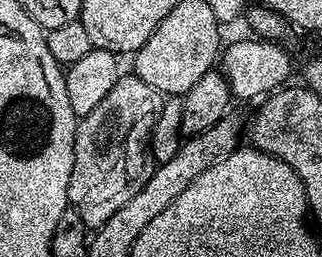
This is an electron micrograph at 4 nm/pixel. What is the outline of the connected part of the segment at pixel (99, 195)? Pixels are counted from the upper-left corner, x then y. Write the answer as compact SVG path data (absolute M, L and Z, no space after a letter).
M132 72L122 73L115 88L103 96L95 112L84 115L77 123L75 136L75 164L71 168L69 181L69 204L79 212L87 228L101 226L143 184L147 184L151 173L149 137L161 111L163 95L151 84L143 84Z

